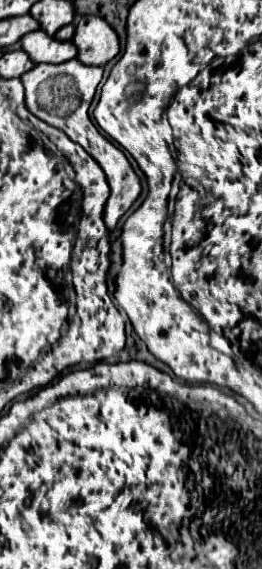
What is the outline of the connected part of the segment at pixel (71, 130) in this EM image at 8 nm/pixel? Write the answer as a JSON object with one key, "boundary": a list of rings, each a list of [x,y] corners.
{"boundary":[[[74,58],[74,60],[62,62],[62,64],[36,64],[20,80],[26,90],[26,108],[40,120],[64,130],[68,134],[68,138],[74,140],[76,144],[80,144],[106,172],[112,192],[110,192],[110,198],[108,198],[108,204],[104,210],[104,222],[106,222],[108,230],[114,230],[118,220],[130,210],[130,206],[140,196],[142,186],[140,186],[140,178],[132,170],[124,152],[120,148],[116,148],[110,140],[106,140],[88,116],[88,108],[94,98],[96,86],[102,80],[102,68],[82,64],[80,60]]]}

